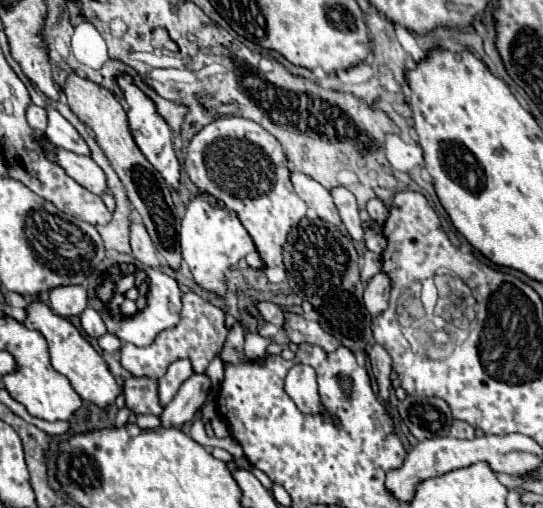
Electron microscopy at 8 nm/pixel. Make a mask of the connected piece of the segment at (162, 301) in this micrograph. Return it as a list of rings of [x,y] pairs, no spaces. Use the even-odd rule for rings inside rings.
[[[140,265],[140,269],[148,275],[148,305],[146,305],[144,311],[138,311],[138,313],[132,315],[132,317],[124,317],[124,319],[120,319],[120,321],[114,321],[112,313],[108,313],[108,311],[104,309],[104,303],[96,297],[98,275],[92,275],[92,277],[90,277],[88,303],[90,303],[92,309],[96,309],[96,311],[100,313],[102,321],[104,321],[106,327],[108,327],[108,333],[116,335],[116,337],[118,337],[120,341],[124,341],[124,343],[132,343],[132,345],[138,345],[138,347],[146,347],[146,345],[150,345],[150,343],[156,339],[156,335],[158,335],[160,331],[170,329],[170,327],[176,327],[178,315],[180,315],[180,309],[182,309],[182,301],[180,301],[182,291],[180,291],[176,279],[170,277],[170,275],[166,275],[164,271],[146,267],[146,265]]]

